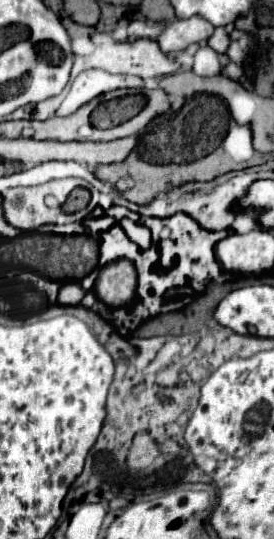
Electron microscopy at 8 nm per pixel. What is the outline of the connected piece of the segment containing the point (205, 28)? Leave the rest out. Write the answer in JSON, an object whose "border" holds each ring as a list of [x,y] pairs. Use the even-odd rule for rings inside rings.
{"border":[[[191,16],[187,20],[173,20],[167,26],[167,30],[161,36],[157,36],[157,44],[167,54],[175,50],[185,50],[189,44],[207,40],[211,34],[213,34],[213,26],[207,20],[199,16]]]}

